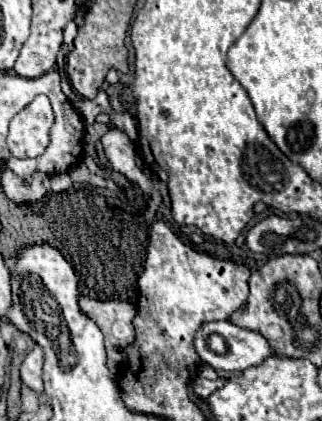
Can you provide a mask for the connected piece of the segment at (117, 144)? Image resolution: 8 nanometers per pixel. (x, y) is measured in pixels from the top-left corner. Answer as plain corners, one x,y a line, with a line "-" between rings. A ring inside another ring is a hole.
110,128
104,136
102,136
102,144
104,144
104,152
108,156
110,166
124,174
132,184
138,184
140,190
144,192
144,196
150,196
152,184
150,180
142,174
142,170
136,166
136,154
134,154
134,146
130,142
130,138
118,130
118,128

